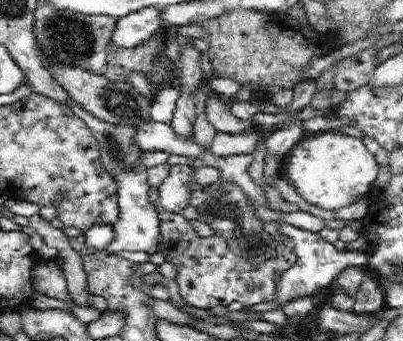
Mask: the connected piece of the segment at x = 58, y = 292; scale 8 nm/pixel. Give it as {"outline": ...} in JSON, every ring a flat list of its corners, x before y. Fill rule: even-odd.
{"outline":[[35,258,31,266,31,279,34,291,44,293,52,298,62,298,67,292,67,282,51,259]]}

